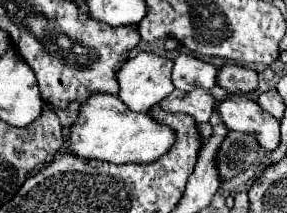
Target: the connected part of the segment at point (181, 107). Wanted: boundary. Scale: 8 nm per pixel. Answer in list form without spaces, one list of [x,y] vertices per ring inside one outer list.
[[[175,89],[167,99],[161,101],[161,107],[171,113],[177,113],[177,111],[189,113],[201,125],[209,121],[215,109],[215,97],[211,95],[211,91],[205,91],[205,89],[195,89],[189,93]]]

